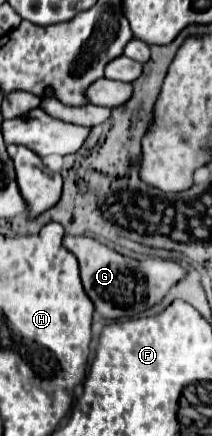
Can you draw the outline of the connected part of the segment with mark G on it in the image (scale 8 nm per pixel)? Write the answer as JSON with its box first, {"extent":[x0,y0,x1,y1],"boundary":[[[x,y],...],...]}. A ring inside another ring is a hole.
{"extent":[63,236,187,318],"boundary":[[[65,236],[63,246],[77,256],[83,288],[91,298],[95,312],[101,314],[103,318],[139,316],[145,310],[157,306],[167,296],[167,292],[187,276],[185,268],[175,260],[163,260],[163,258],[135,260],[87,236]]]}

